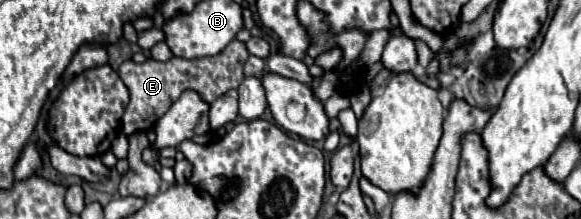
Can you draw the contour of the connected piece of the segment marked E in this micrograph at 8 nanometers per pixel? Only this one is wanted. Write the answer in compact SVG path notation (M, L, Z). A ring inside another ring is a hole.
M232 40L220 54L200 58L200 60L180 60L174 56L168 62L158 62L152 58L148 58L144 64L136 64L134 60L122 62L118 68L118 74L130 92L130 104L126 106L124 116L120 120L122 132L126 136L130 136L134 132L152 130L154 124L158 122L158 118L168 112L168 108L180 98L180 94L184 90L196 90L196 92L200 92L200 96L206 102L212 104L218 96L222 96L224 92L238 88L242 84L242 80L244 80L242 66L248 60L248 56L250 54L248 54L246 46L238 40Z

